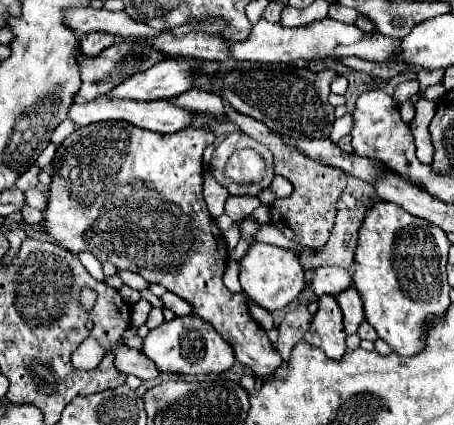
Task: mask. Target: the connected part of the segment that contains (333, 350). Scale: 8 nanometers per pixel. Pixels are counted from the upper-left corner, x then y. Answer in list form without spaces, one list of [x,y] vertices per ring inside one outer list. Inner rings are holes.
[[[320,295],[318,305],[320,307],[304,335],[304,341],[320,347],[330,359],[338,361],[346,351],[346,331],[342,325],[340,305],[332,295]]]

